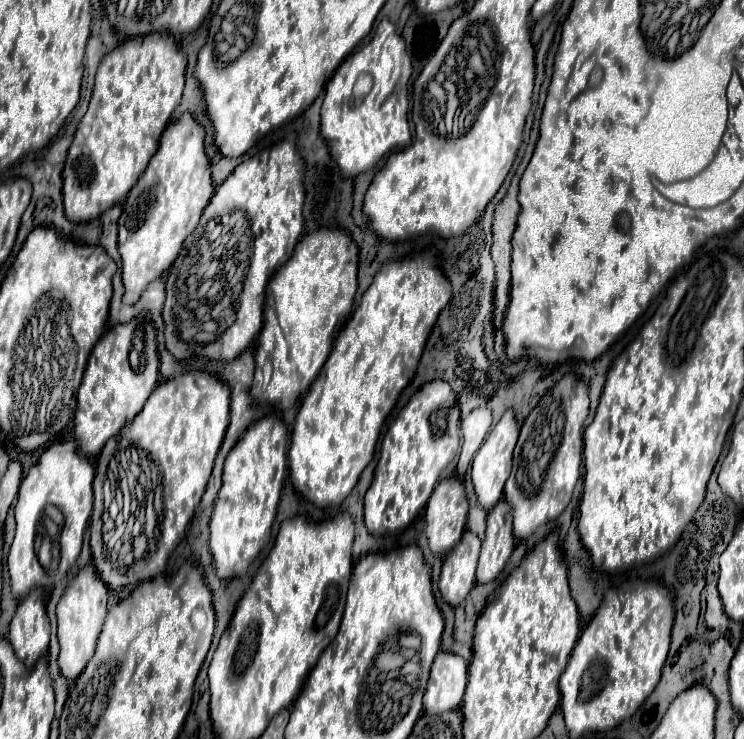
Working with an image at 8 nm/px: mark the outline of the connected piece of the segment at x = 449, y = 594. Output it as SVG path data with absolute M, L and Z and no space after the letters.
M465 532L461 542L447 554L441 570L439 590L447 604L461 604L475 584L475 568L481 540L473 532Z

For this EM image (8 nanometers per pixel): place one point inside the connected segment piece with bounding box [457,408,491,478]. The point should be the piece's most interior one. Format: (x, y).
(476, 426)

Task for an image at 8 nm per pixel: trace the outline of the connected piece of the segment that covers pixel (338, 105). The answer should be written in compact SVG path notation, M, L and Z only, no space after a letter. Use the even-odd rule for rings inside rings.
M379 22L375 36L371 42L359 52L345 58L345 62L337 68L325 88L325 100L321 106L321 136L325 138L333 160L339 170L347 178L355 178L363 174L393 148L411 144L411 130L407 120L407 82L411 76L411 58L405 52L405 42L401 34L395 30L393 22ZM359 74L371 74L373 88L363 98L361 104L353 106L353 84ZM391 120L395 120L395 134L385 134L385 128L391 128Z

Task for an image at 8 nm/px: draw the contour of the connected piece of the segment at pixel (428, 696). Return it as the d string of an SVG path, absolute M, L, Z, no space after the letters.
M439 652L423 696L425 714L443 714L457 708L467 686L467 662L449 652Z

